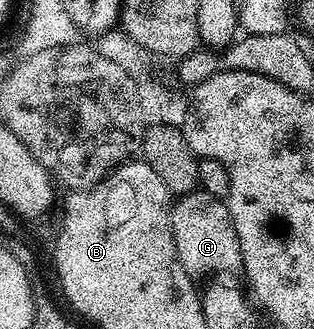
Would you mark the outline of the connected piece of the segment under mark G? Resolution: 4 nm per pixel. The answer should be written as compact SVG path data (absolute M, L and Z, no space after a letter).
M202 188L178 195L171 207L171 227L181 268L185 268L191 279L235 276L231 274L238 275L242 271L241 240L237 240L237 228L233 228L231 213L224 199L213 196Z

